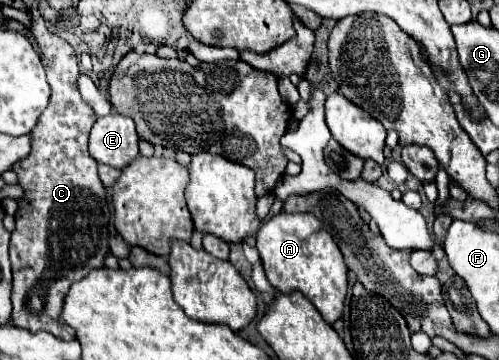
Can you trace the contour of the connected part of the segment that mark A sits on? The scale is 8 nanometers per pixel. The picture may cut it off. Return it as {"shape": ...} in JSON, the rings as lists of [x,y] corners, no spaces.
{"shape":[[[287,213],[265,221],[257,231],[257,249],[265,267],[269,283],[281,291],[301,291],[321,313],[327,323],[335,323],[343,313],[343,301],[347,295],[347,267],[343,255],[319,219],[309,213]]]}

